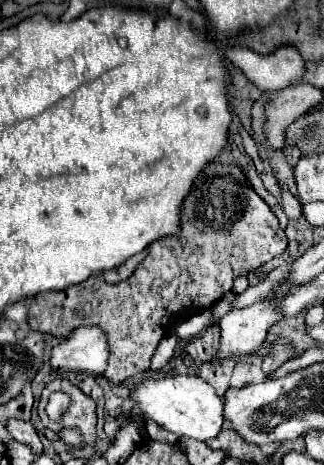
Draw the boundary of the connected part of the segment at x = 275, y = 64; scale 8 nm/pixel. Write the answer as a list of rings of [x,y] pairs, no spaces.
[[[229,45],[223,49],[225,57],[239,67],[247,79],[251,79],[259,89],[279,91],[299,83],[303,77],[303,59],[295,47],[283,47],[269,55],[257,55],[239,45]]]

